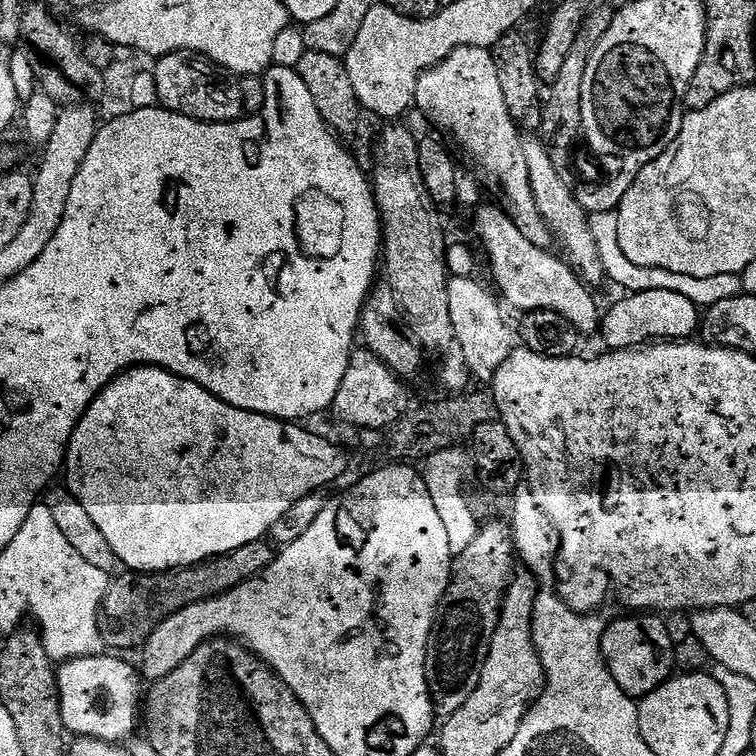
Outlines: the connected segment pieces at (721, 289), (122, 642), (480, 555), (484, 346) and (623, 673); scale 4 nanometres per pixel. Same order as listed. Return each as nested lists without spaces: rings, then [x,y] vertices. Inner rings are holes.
[[[594,212],[588,217],[588,225],[594,234],[594,242],[598,246],[598,254],[602,258],[604,275],[609,281],[613,280],[618,287],[629,293],[642,290],[674,290],[674,294],[683,294],[694,302],[701,310],[712,308],[726,298],[741,295],[740,277],[734,274],[718,274],[715,278],[690,278],[690,274],[670,274],[670,270],[658,270],[646,266],[634,266],[630,258],[622,251],[618,242],[618,214],[615,212]]]
[[[263,539],[242,546],[230,554],[217,556],[214,560],[191,564],[188,568],[169,568],[166,572],[128,570],[123,573],[125,576],[117,575],[109,583],[108,593],[100,607],[100,633],[105,645],[112,650],[143,649],[150,634],[158,630],[163,620],[178,614],[178,610],[182,610],[187,604],[197,604],[221,596],[242,586],[242,582],[253,580],[269,568],[273,559],[273,545],[267,539]]]
[[[507,519],[492,520],[489,524],[480,524],[474,542],[470,542],[470,547],[462,550],[462,554],[455,556],[452,561],[452,576],[448,579],[448,589],[436,611],[436,623],[430,630],[426,650],[426,682],[432,695],[432,703],[441,717],[447,718],[462,710],[462,706],[466,706],[466,698],[474,694],[478,678],[482,678],[482,666],[490,654],[490,642],[494,642],[494,630],[498,630],[504,595],[514,575],[512,556],[514,560],[516,555],[511,523]]]
[[[452,276],[449,279],[450,319],[454,322],[458,346],[462,346],[462,354],[466,354],[469,373],[475,379],[477,376],[484,382],[491,382],[498,366],[502,366],[502,362],[506,362],[512,352],[514,336],[513,333],[512,336],[508,333],[508,324],[504,321],[503,310],[500,309],[501,301],[495,295],[492,297],[478,281],[479,279],[471,276]]]
[[[628,614],[621,620],[616,620],[604,629],[604,636],[600,639],[600,653],[604,655],[604,665],[610,670],[614,682],[624,693],[633,698],[649,696],[658,686],[662,686],[673,675],[672,663],[676,660],[676,648],[672,645],[672,636],[663,624],[661,617],[656,614]]]

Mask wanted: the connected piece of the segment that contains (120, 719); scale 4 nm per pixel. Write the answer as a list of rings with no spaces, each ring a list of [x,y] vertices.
[[[116,654],[83,656],[77,660],[65,660],[59,665],[56,674],[56,691],[60,698],[60,713],[65,729],[73,732],[73,737],[89,736],[95,740],[105,740],[111,744],[124,742],[124,739],[136,728],[136,716],[142,712],[142,676],[132,664],[119,660]]]

